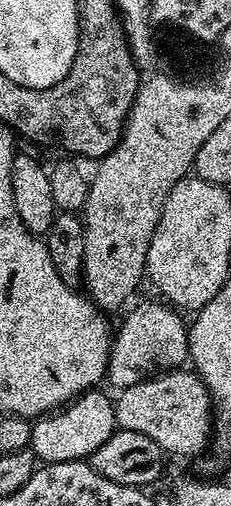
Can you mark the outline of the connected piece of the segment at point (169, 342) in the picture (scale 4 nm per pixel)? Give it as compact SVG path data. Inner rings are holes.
M147 301L135 306L114 332L107 381L115 389L121 390L156 374L180 368L188 358L188 326L183 323L183 317L172 306L156 302Z

